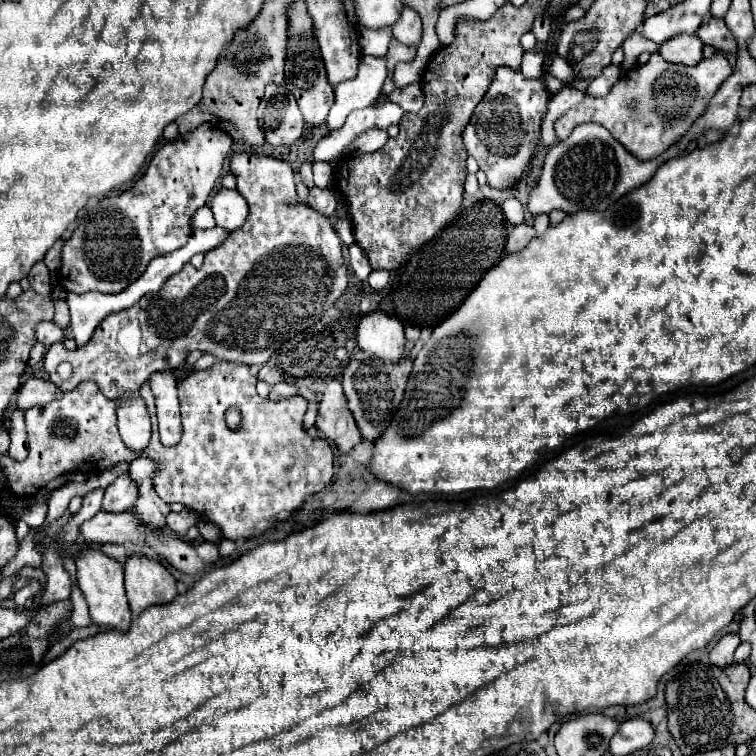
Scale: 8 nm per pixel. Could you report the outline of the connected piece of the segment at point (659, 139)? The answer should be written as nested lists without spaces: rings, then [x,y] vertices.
[[[651,54],[647,64],[637,64],[627,70],[611,92],[603,98],[583,98],[577,106],[565,112],[555,122],[557,136],[569,136],[571,130],[583,122],[605,126],[615,140],[619,140],[635,158],[653,160],[681,140],[699,116],[707,110],[709,100],[717,88],[731,76],[733,68],[723,54],[703,58],[695,66],[665,62],[659,54]]]

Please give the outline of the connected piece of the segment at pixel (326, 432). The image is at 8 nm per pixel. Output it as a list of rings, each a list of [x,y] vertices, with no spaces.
[[[337,378],[331,380],[323,392],[315,428],[319,430],[319,436],[329,440],[341,454],[347,454],[361,442],[361,434],[347,408],[347,398]]]

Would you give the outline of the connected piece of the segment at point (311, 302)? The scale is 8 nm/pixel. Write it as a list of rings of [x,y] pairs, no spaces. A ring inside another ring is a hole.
[[[239,152],[231,156],[231,172],[237,178],[237,190],[249,204],[249,216],[245,224],[231,232],[219,248],[205,254],[201,268],[185,264],[181,272],[163,284],[163,290],[143,296],[143,300],[133,308],[107,316],[85,346],[67,350],[63,344],[53,344],[43,358],[49,380],[63,392],[71,392],[81,382],[93,380],[107,398],[121,398],[125,392],[131,394],[131,436],[123,436],[123,442],[131,450],[143,450],[151,438],[149,414],[137,398],[141,384],[145,384],[151,374],[175,370],[185,362],[191,350],[209,352],[227,362],[261,366],[277,348],[281,348],[283,342],[319,322],[319,318],[347,290],[347,268],[341,254],[343,244],[327,216],[315,212],[307,202],[297,200],[293,168],[277,158]],[[63,360],[73,364],[73,376],[67,382],[59,380],[55,370]]]

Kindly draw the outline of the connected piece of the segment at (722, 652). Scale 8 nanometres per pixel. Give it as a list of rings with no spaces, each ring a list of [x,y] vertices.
[[[725,634],[709,652],[709,662],[715,666],[729,666],[733,662],[733,652],[739,646],[739,636],[737,634]]]

